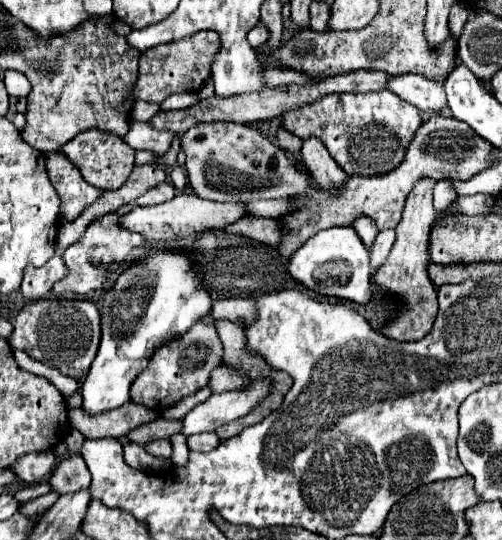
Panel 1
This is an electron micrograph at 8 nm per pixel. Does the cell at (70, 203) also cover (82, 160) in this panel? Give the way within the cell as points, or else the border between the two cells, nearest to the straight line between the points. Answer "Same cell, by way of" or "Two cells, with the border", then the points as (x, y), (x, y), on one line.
Two cells, with the border (61, 151), (81, 173), (85, 182), (104, 191)

